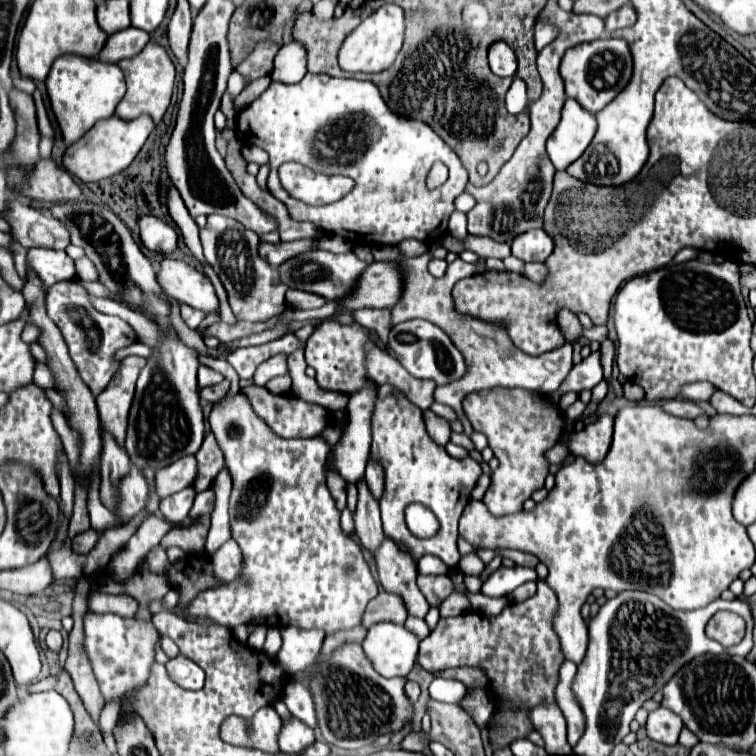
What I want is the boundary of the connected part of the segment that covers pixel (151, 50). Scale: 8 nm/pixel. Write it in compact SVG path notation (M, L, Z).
M150 41L136 57L124 59L118 65L126 75L126 87L128 89L126 89L124 99L116 107L116 115L122 119L136 119L138 115L148 113L154 119L154 123L160 123L160 119L164 117L164 113L170 105L172 87L174 87L174 63L168 57L166 49L160 47L158 43Z

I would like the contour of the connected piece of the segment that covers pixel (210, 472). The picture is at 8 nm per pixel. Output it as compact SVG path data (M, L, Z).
M212 433L206 435L200 451L194 457L198 461L198 473L196 473L196 481L192 483L192 487L196 493L200 493L200 491L206 491L208 487L212 487L216 475L224 467L224 455Z

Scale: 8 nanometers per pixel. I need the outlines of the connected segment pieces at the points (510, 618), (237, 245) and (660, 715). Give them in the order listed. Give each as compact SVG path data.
M540 579L534 597L522 603L510 603L500 615L494 617L464 613L458 617L440 619L436 629L420 643L418 661L430 673L450 667L478 667L486 673L490 689L498 701L494 723L490 723L488 729L492 751L502 749L534 731L530 711L536 705L556 703L554 689L558 685L558 671L566 661L552 625L556 611L556 593Z
M208 217L206 227L200 229L200 239L204 255L220 277L238 321L268 321L270 317L284 311L284 293L288 291L288 287L284 287L284 283L280 281L280 273L268 267L268 263L264 263L264 259L260 259L260 255L256 253L260 239L254 231L246 229L230 217Z
M660 707L648 715L646 733L650 739L656 739L658 743L676 745L682 727L684 727L684 723L676 713L672 713L666 707Z

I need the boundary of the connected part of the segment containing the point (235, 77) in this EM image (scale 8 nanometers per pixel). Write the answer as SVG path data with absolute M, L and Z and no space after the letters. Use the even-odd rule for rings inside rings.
M232 71L230 79L228 79L228 87L226 87L226 91L228 91L230 97L232 97L232 103L236 103L236 97L238 97L240 91L242 91L244 87L246 87L246 79L242 79L240 73Z

